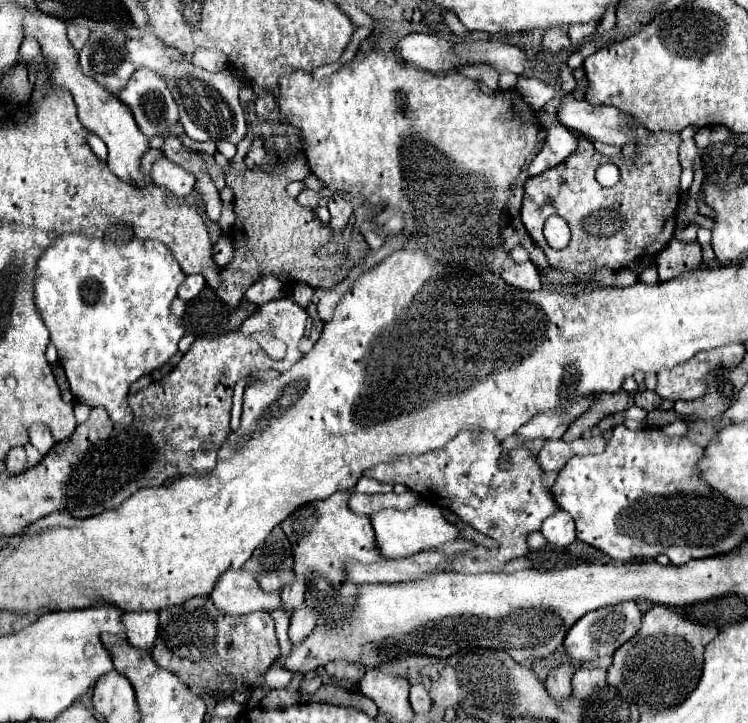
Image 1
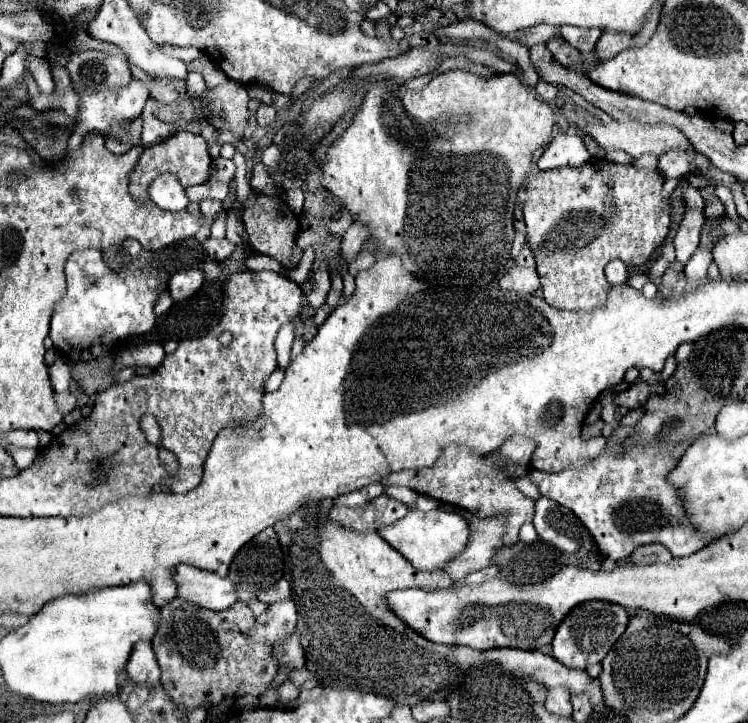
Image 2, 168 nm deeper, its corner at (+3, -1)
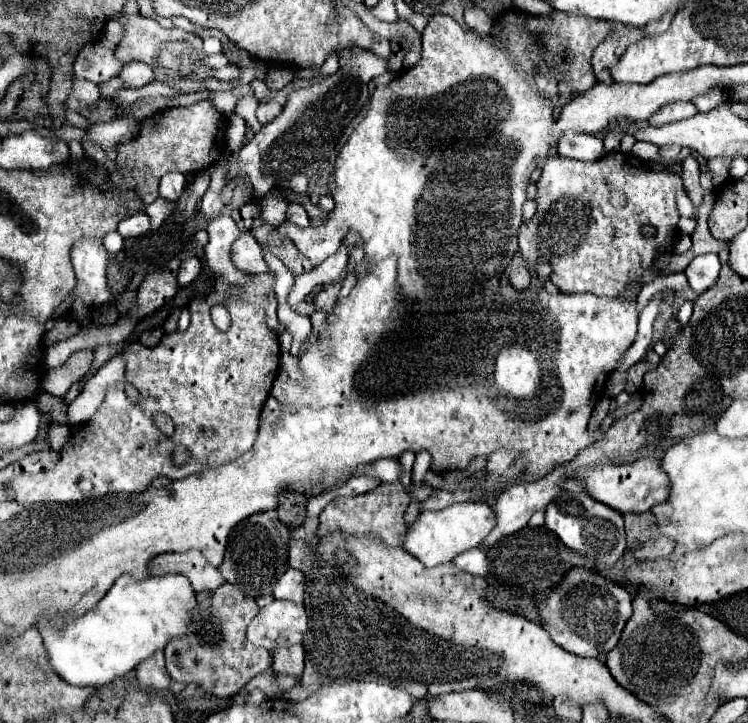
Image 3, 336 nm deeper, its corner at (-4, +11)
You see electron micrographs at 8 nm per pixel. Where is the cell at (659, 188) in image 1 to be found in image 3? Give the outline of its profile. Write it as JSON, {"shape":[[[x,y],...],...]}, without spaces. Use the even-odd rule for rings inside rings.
{"shape":[[[609,152],[595,162],[551,156],[537,182],[537,212],[519,230],[519,252],[529,264],[535,260],[549,260],[553,264],[551,282],[565,294],[589,292],[595,296],[621,296],[629,282],[639,280],[643,272],[651,268],[655,254],[673,248],[673,236],[679,222],[675,204],[677,180],[677,174],[649,170],[645,162],[625,152]],[[613,186],[621,186],[627,198],[627,204],[621,210],[615,210],[609,204],[609,192]]]}

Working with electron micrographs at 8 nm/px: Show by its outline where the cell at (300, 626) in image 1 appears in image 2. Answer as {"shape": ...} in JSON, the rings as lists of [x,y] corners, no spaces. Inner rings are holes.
{"shape":[[[294,632],[284,644],[278,644],[274,648],[274,658],[278,660],[280,668],[284,668],[284,666],[290,666],[294,670],[304,668],[304,650],[300,644],[300,636]]]}

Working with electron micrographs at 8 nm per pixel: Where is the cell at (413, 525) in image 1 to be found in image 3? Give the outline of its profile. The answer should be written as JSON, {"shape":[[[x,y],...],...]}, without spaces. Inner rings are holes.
{"shape":[[[465,502],[447,506],[443,510],[423,510],[417,516],[417,520],[409,526],[403,540],[403,548],[431,568],[449,562],[471,548],[477,548],[487,538],[493,526],[495,514],[487,502]]]}

